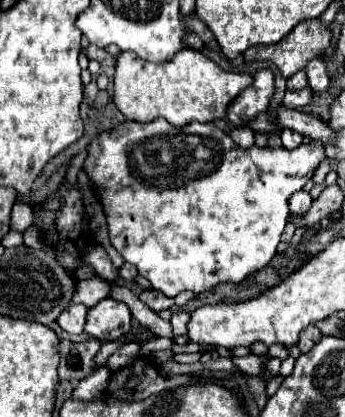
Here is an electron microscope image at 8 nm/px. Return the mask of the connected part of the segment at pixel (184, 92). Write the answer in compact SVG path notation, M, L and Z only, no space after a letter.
M182 48L170 62L162 66L146 62L136 54L122 52L116 64L112 100L128 120L150 122L154 118L164 118L180 128L192 120L212 122L224 118L230 102L250 84L250 74L226 72L202 52L192 48Z

